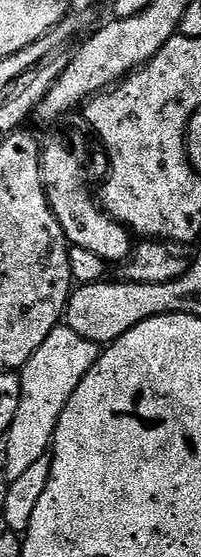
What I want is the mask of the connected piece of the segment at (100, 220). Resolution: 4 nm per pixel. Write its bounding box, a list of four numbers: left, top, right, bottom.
[40,127,132,265]

